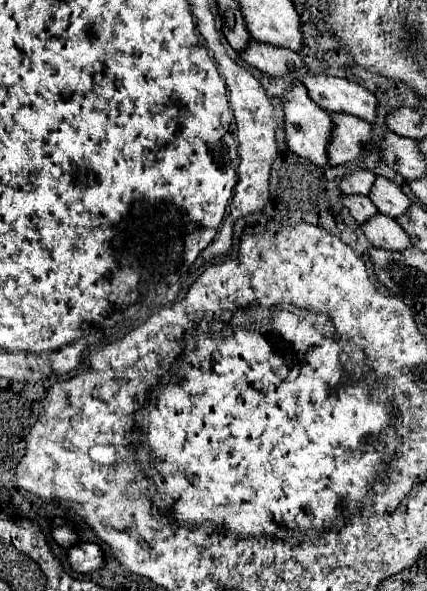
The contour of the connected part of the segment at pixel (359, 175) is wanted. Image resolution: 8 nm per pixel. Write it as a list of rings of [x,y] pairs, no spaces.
[[[356,169],[356,171],[352,171],[350,175],[346,175],[340,181],[340,191],[348,193],[348,195],[354,195],[354,193],[368,195],[370,189],[372,189],[372,185],[374,185],[374,179],[376,179],[376,175],[372,171]]]

